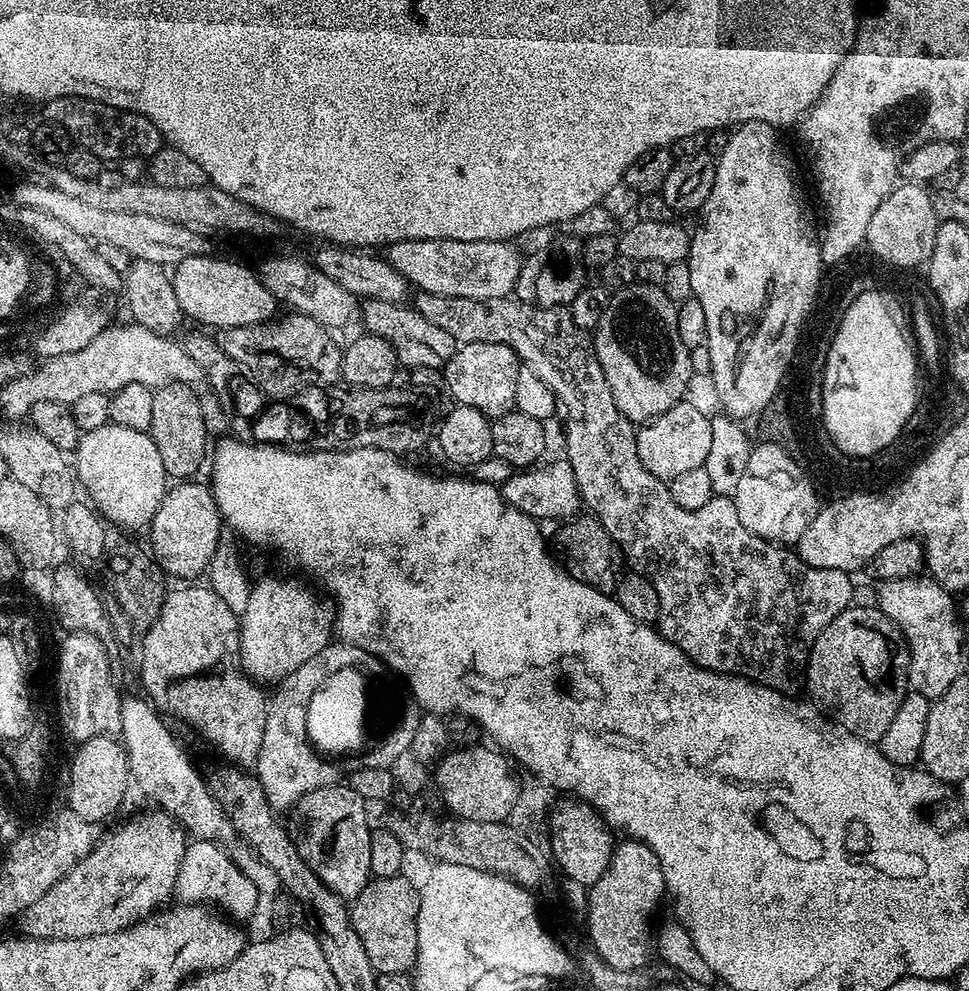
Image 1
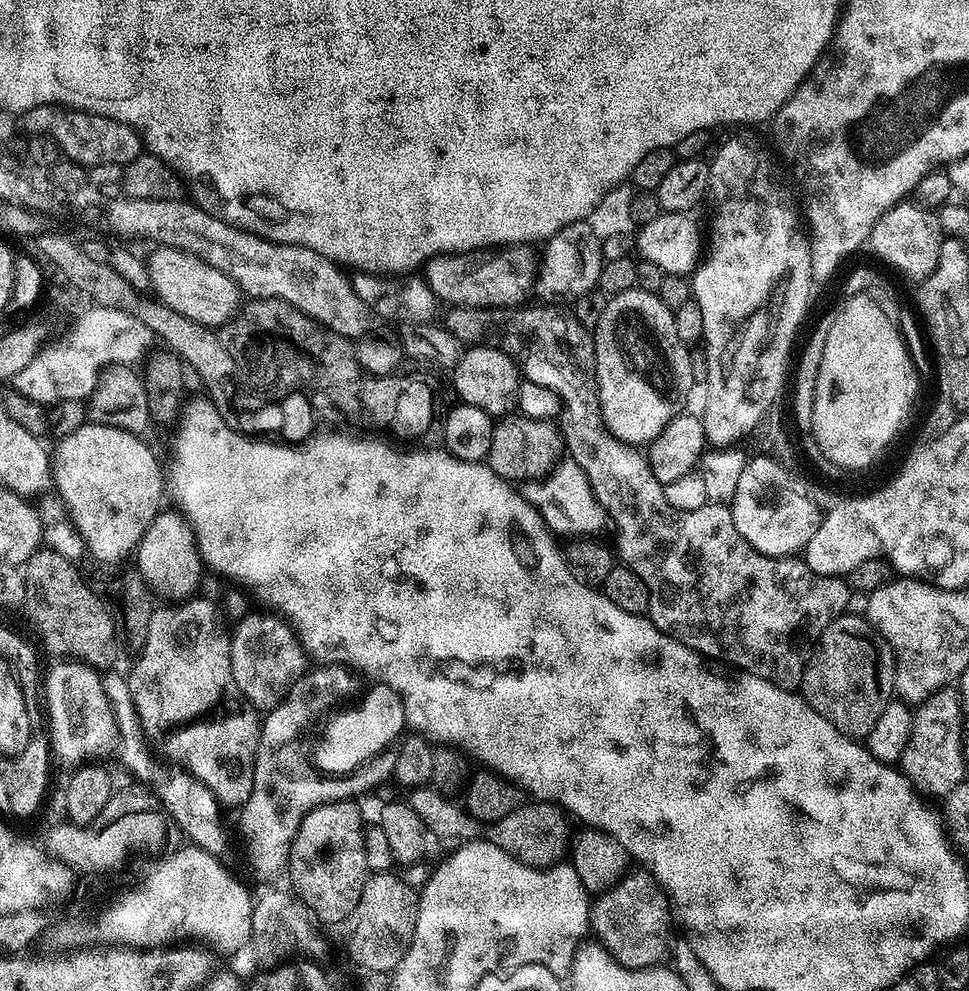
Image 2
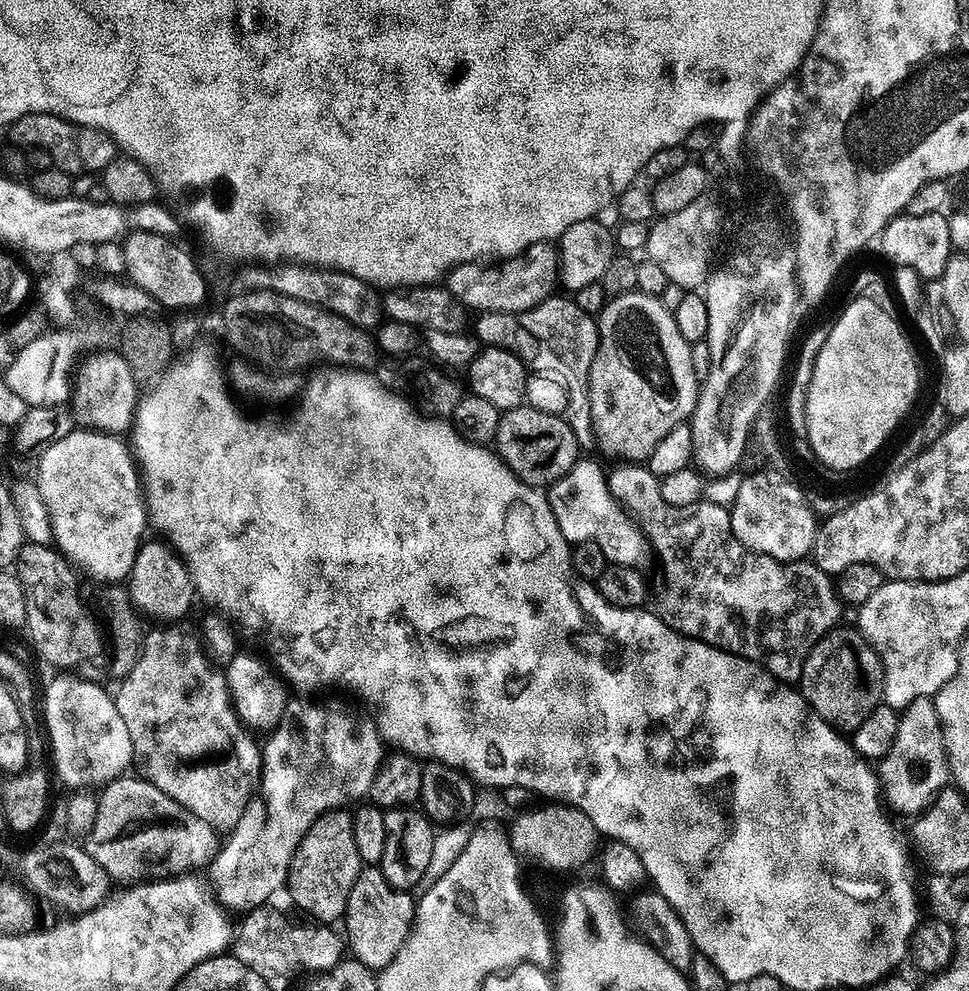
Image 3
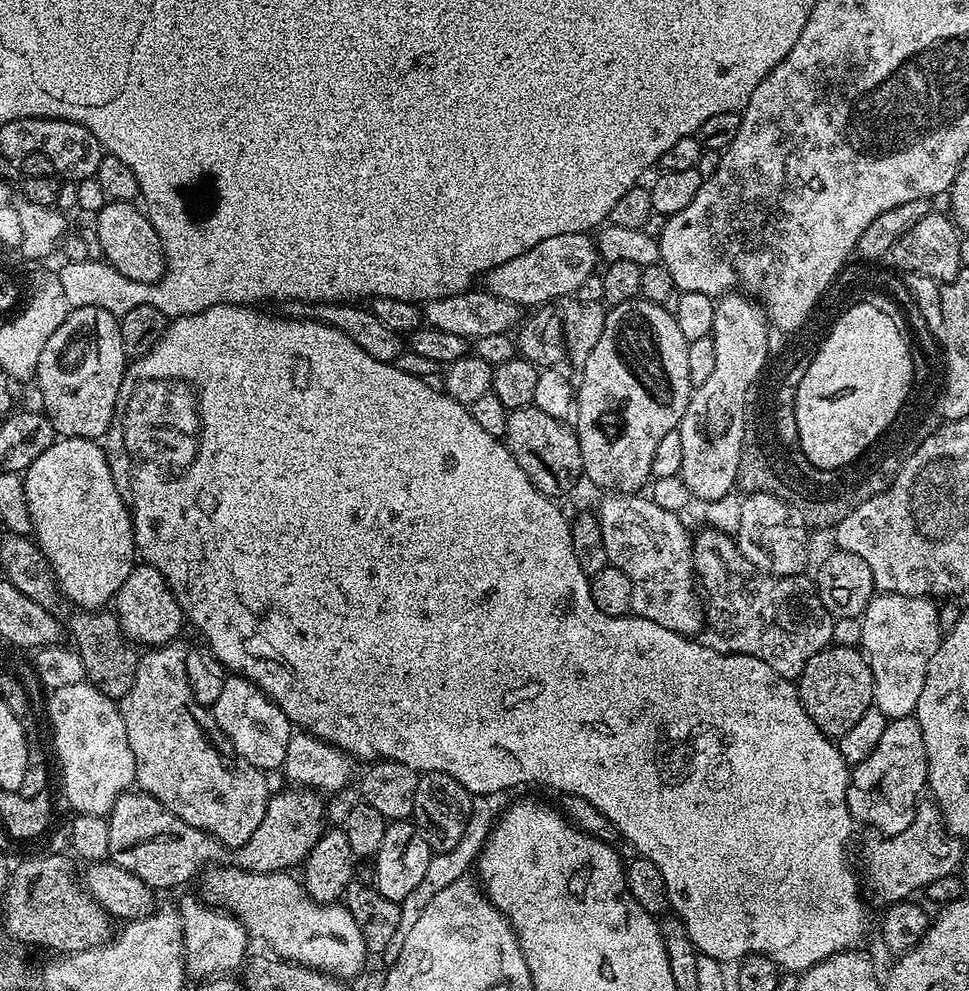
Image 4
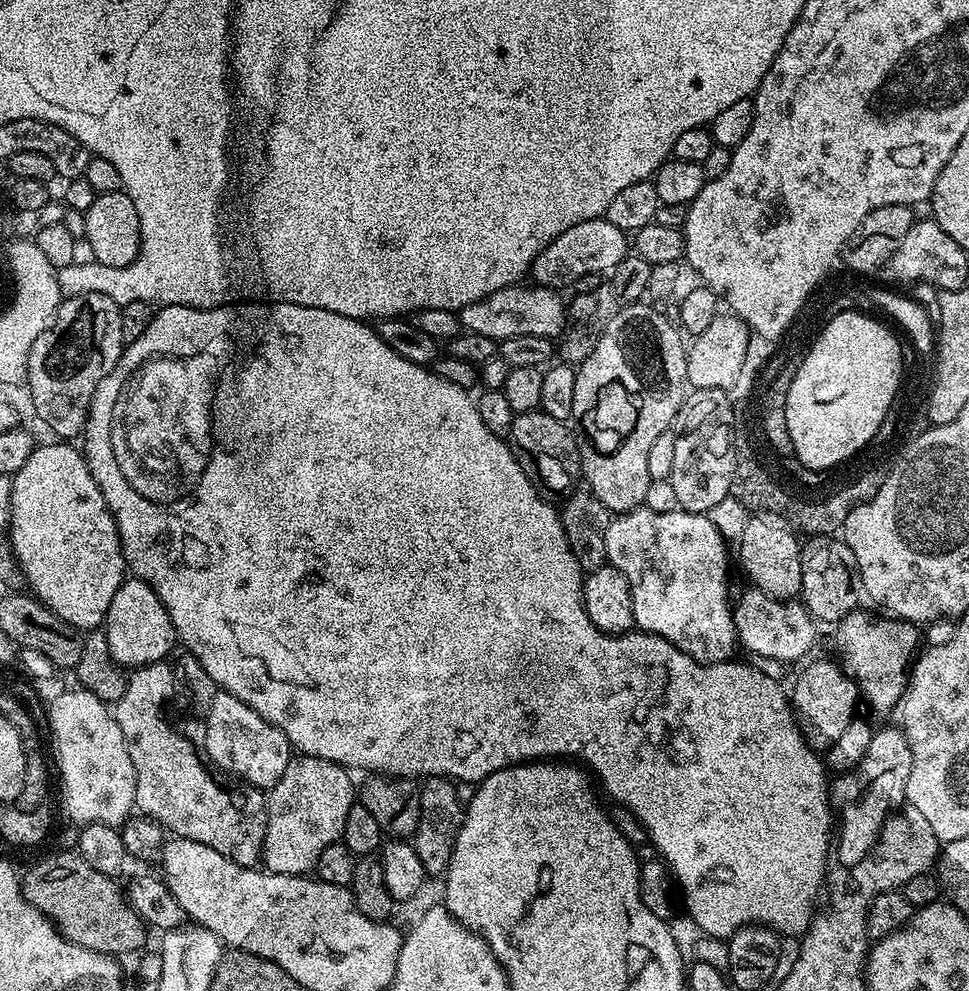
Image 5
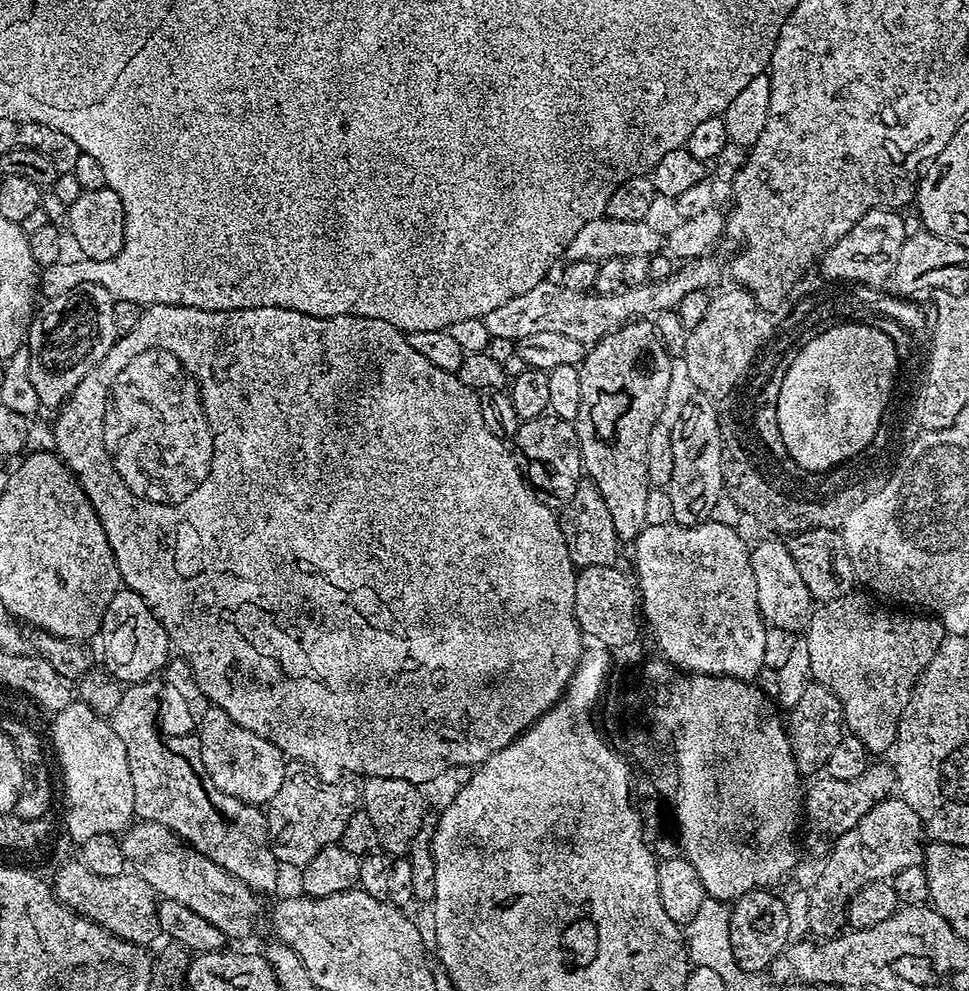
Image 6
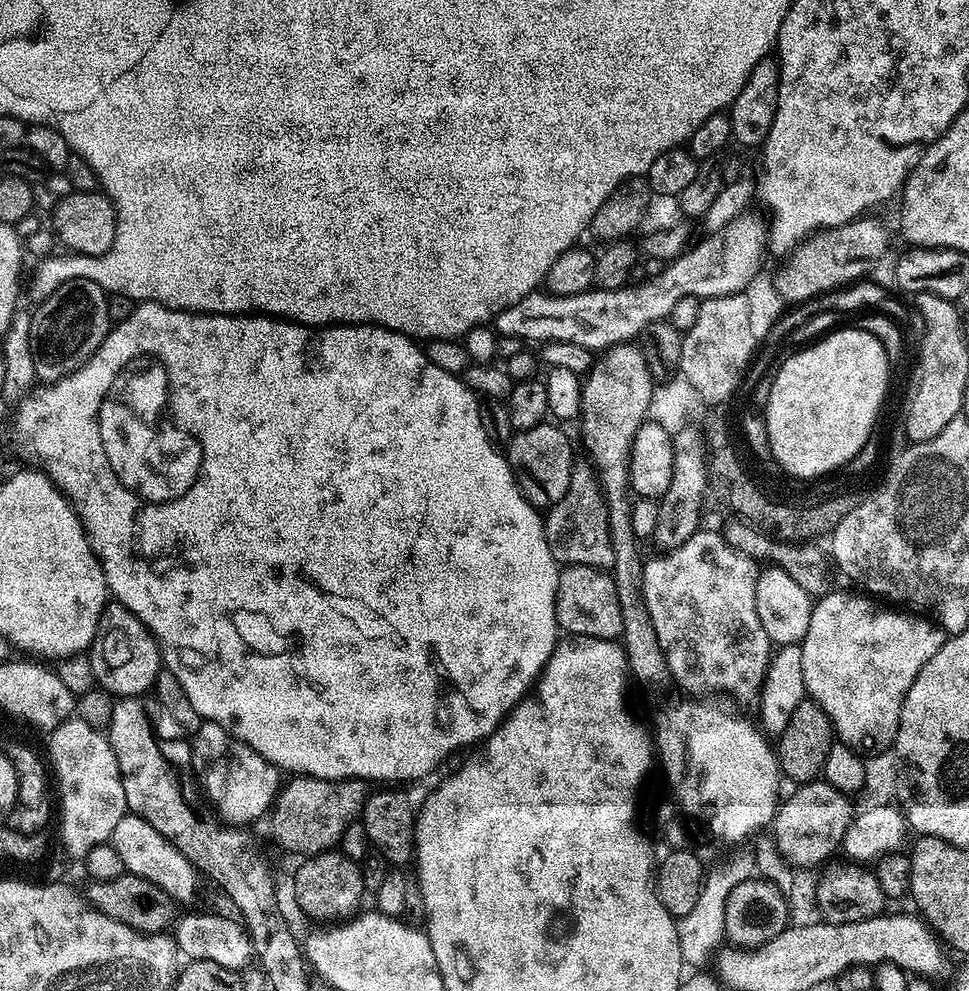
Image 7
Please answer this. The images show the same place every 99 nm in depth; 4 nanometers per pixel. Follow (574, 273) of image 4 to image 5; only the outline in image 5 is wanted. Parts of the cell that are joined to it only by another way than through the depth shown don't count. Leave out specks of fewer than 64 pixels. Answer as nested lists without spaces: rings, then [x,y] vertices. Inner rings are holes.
[[[604,217],[587,219],[586,222],[580,222],[563,231],[554,242],[547,244],[533,262],[530,274],[537,285],[558,290],[562,286],[575,285],[578,278],[586,274],[601,275],[604,271],[612,271],[628,255],[629,250],[629,237],[620,227],[614,226]]]

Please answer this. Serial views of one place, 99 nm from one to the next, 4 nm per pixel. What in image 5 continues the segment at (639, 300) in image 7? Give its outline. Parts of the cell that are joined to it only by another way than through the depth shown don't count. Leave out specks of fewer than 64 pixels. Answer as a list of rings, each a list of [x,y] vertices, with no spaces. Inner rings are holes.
[[[523,283],[514,284],[478,302],[470,302],[470,306],[460,309],[458,313],[461,329],[474,334],[486,334],[486,338],[497,342],[519,336],[563,337],[570,324],[570,312],[565,301],[564,304],[560,301],[561,293],[549,287],[524,287]]]

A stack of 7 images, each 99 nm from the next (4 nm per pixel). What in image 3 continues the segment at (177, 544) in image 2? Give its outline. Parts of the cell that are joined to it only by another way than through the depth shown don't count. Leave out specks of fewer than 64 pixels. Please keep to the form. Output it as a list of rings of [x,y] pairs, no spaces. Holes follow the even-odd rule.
[[[159,539],[150,540],[141,543],[138,554],[134,558],[132,572],[126,581],[132,604],[137,612],[147,617],[149,621],[152,619],[160,620],[156,622],[180,622],[180,619],[191,610],[192,600],[194,604],[192,579],[184,561],[168,547],[167,543]]]

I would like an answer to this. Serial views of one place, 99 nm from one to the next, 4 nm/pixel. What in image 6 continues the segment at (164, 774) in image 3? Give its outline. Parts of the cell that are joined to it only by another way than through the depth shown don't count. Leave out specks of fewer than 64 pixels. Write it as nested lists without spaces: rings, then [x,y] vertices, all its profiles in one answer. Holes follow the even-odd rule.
[[[159,679],[143,680],[124,688],[122,702],[118,702],[118,710],[110,717],[114,734],[122,738],[122,746],[126,746],[126,762],[130,762],[130,779],[134,785],[134,810],[140,820],[149,820],[158,826],[166,826],[183,840],[191,844],[210,862],[222,866],[226,874],[232,874],[238,882],[250,886],[257,894],[272,892],[280,884],[282,865],[276,859],[272,843],[268,840],[268,817],[255,804],[247,804],[233,796],[227,796],[210,782],[206,770],[202,766],[200,741],[195,735],[172,736],[167,740],[156,725],[156,707],[160,704],[162,684]]]

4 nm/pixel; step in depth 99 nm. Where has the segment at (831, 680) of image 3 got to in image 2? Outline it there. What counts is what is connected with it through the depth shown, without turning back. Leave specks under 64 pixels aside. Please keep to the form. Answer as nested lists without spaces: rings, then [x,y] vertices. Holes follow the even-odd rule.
[[[845,614],[832,620],[822,630],[799,686],[804,701],[826,718],[843,736],[860,742],[868,737],[878,722],[886,703],[880,672],[876,669],[876,648],[884,648],[883,637],[863,615]]]

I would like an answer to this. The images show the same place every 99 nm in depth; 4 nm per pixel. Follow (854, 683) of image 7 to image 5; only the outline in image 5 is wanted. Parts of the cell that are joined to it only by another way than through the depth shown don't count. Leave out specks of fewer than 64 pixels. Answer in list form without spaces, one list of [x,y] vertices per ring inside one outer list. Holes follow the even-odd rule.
[[[864,611],[851,612],[835,625],[835,655],[840,667],[859,684],[863,703],[868,703],[876,712],[888,712],[895,704],[897,707],[903,701],[904,692],[908,689],[910,669],[921,647],[921,629],[899,618],[875,620],[870,613]]]

